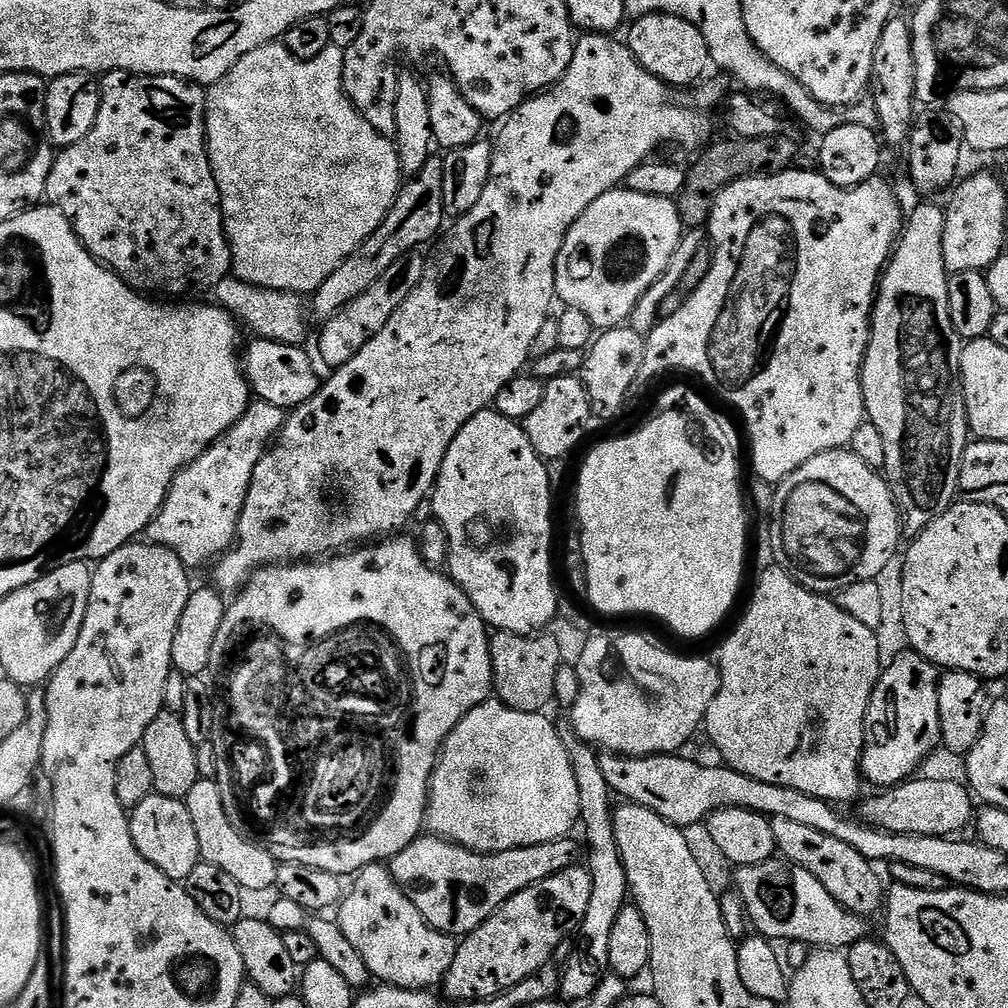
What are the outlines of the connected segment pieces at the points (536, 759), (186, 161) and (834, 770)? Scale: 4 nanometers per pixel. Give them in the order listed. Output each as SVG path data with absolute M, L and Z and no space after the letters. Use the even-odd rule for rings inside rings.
M489 698L483 704L479 704L454 730L444 739L444 745L440 747L440 754L436 758L436 769L432 772L432 782L428 790L428 810L426 813L426 828L433 836L439 836L441 840L450 840L454 844L461 844L471 852L505 852L515 848L526 846L538 846L538 842L554 842L563 840L569 835L572 827L577 827L580 819L580 807L578 806L578 782L574 774L574 766L570 766L570 758L566 754L566 746L562 746L562 738L557 725L552 725L547 720L547 715L538 712L519 712L513 708L507 708L495 698Z
M105 72L100 80L100 105L98 106L98 118L94 118L94 126L90 130L90 134L86 134L86 138L82 138L82 142L74 142L74 146L59 149L55 153L52 169L50 170L50 178L46 178L46 190L44 191L47 203L51 207L63 214L63 216L72 223L72 229L76 231L76 237L84 243L84 248L95 258L99 264L103 264L116 276L121 276L130 287L135 288L141 294L156 294L152 292L165 292L168 298L196 298L199 292L211 293L216 289L218 284L226 279L232 272L232 251L228 245L228 235L224 229L224 215L222 214L222 206L220 205L220 191L216 185L216 179L212 173L212 167L208 161L208 98L205 89L201 85L191 83L178 76L136 76L132 72Z
M779 566L771 567L757 578L752 601L749 602L740 625L725 638L724 645L720 648L720 660L718 659L720 689L707 716L704 717L703 727L706 732L708 728L708 736L712 739L713 746L720 751L720 756L724 759L721 761L735 772L741 772L750 778L758 778L758 782L770 782L774 786L790 786L790 790L802 790L802 794L810 794L814 798L822 798L829 802L852 799L855 801L861 795L859 794L860 784L862 785L860 759L864 753L864 723L882 671L876 629L862 626L858 618L850 618L850 614L846 614L846 610L842 610L835 599L812 592L806 586L794 582L794 578L786 574L786 570L782 570Z

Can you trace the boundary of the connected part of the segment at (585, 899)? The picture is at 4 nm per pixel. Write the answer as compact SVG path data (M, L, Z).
M577 866L567 868L518 894L514 894L501 908L482 926L478 926L473 932L469 932L456 945L454 962L450 970L444 976L442 992L449 996L452 1002L458 1000L478 1000L481 996L493 996L499 992L505 992L510 986L522 982L522 978L530 978L544 964L549 963L557 955L556 947L564 939L571 937L577 931L586 914L586 906L590 906L590 890L592 879L587 867Z

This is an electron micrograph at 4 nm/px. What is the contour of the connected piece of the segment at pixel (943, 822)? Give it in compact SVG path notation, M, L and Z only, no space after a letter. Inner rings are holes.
M909 778L902 784L894 784L891 788L876 794L880 796L872 796L869 800L861 799L858 816L871 828L880 828L884 832L952 838L963 833L960 831L967 824L969 827L974 820L974 797L961 781L960 784L956 778L949 778L946 782Z

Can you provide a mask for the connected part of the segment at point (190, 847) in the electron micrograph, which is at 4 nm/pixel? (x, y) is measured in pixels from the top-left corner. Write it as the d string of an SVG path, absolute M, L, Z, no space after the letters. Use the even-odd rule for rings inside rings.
M150 795L137 808L131 809L130 827L134 846L162 874L177 882L187 881L190 870L202 863L198 850L198 833L194 831L194 822L184 800L175 800L165 796Z

